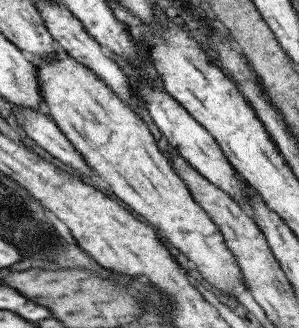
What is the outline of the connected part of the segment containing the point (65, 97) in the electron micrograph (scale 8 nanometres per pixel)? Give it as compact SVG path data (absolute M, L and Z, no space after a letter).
M58 48L53 58L32 62L36 64L39 95L46 107L46 113L71 146L82 156L89 169L94 171L94 175L100 177L104 183L108 183L112 193L128 205L134 213L142 215L150 225L163 231L169 248L178 250L189 262L192 262L197 272L214 289L236 300L236 297L245 289L245 283L237 278L240 271L236 260L226 247L218 228L210 221L208 214L192 199L185 183L176 175L169 161L158 150L146 124L93 71L72 59L62 49Z

